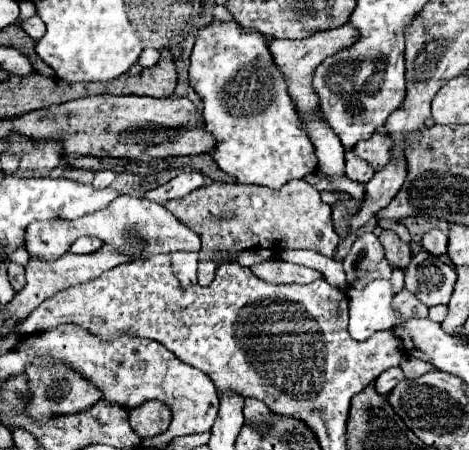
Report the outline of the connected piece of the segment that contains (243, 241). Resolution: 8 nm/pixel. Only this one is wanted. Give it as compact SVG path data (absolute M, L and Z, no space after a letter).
M291 180L281 190L271 190L265 186L247 184L223 184L213 182L201 186L183 198L175 198L163 204L181 224L195 230L201 238L201 258L199 258L199 284L207 286L215 278L219 264L213 252L239 254L255 246L269 248L273 252L283 250L315 250L323 256L333 256L339 246L339 236L333 228L331 206L323 204L319 192L311 188L305 180Z

